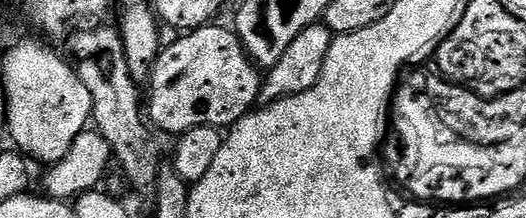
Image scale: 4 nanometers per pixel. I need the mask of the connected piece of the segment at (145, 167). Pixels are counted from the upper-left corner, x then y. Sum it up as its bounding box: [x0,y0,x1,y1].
[66,25,161,191]

